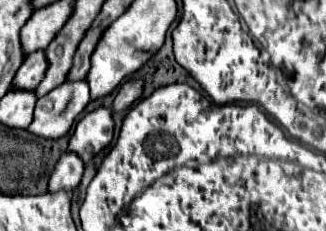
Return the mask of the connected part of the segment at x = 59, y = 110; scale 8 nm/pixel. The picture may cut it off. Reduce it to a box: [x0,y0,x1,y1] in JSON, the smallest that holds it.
[27,80,89,140]

